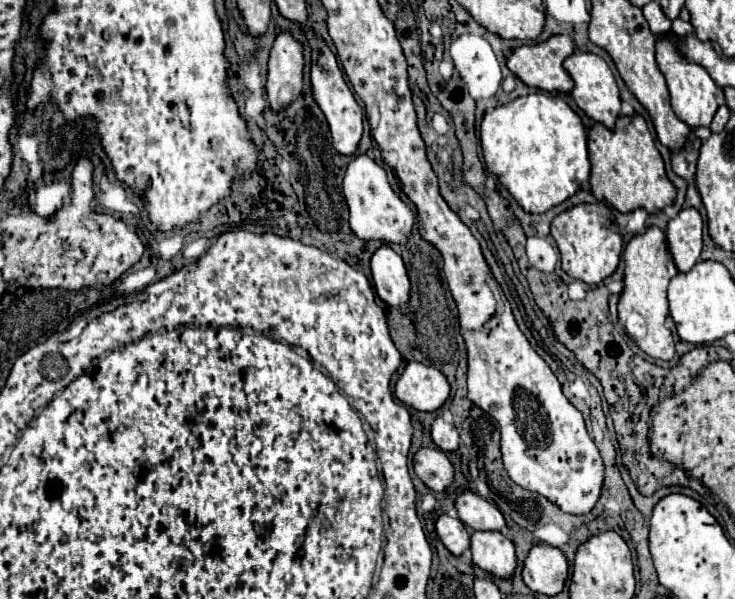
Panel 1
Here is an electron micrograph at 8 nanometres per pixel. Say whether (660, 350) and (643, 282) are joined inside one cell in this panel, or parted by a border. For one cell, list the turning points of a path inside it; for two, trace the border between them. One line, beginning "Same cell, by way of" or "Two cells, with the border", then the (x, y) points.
Same cell, by way of (647, 316)

